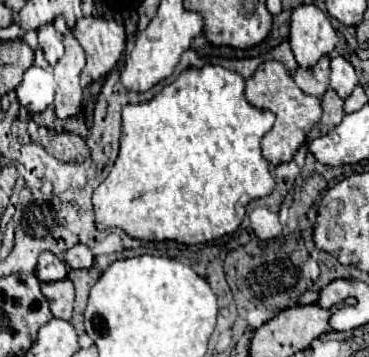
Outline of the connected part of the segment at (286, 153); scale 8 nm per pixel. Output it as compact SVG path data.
M280 61L262 63L254 71L254 75L250 79L246 79L246 99L260 109L270 109L272 113L276 113L274 127L270 129L270 133L266 133L262 137L262 153L272 165L290 161L294 157L294 153L298 151L298 147L306 141L310 129L314 125L318 125L320 117L322 117L320 99L314 95L306 95L294 83L294 79L290 77L290 71Z

